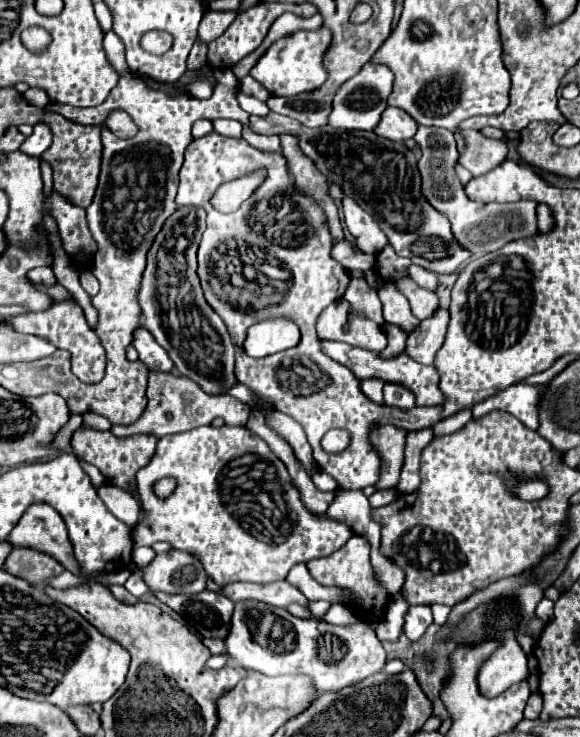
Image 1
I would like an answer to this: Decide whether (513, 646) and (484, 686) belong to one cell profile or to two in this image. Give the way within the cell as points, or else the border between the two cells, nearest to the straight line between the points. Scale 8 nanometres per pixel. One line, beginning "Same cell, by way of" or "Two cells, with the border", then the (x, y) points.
Same cell, by way of (499, 664)

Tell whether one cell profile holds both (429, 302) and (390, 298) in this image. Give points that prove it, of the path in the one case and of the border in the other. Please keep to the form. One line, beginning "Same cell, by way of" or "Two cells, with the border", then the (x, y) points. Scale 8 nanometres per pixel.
Two cells, with the border (390, 281), (390, 283), (399, 292), (401, 292), (401, 294), (403, 294), (403, 296), (405, 296), (405, 298), (409, 301), (413, 314), (420, 321)

